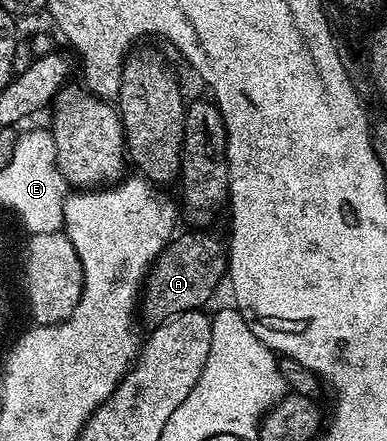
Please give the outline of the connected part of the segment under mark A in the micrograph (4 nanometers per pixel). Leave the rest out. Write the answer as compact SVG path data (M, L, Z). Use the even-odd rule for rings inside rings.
M196 231L185 237L177 236L156 257L156 262L144 278L142 296L138 302L139 312L153 326L174 319L191 309L203 310L204 304L216 293L216 288L226 277L226 245L212 231Z

